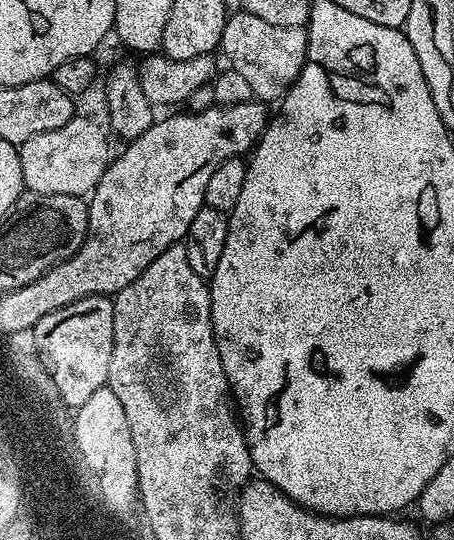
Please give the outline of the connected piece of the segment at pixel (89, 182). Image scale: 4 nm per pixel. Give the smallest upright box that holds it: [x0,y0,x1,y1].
[18,117,113,196]

